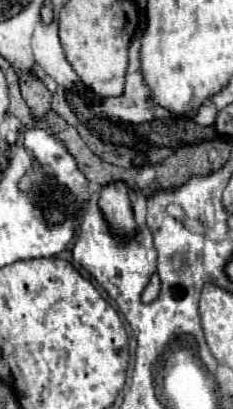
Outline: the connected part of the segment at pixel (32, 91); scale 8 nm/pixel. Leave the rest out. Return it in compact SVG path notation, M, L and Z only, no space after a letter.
M21 73L21 93L27 101L27 105L33 109L37 117L45 115L45 111L51 109L51 91L45 87L45 83L31 73Z

